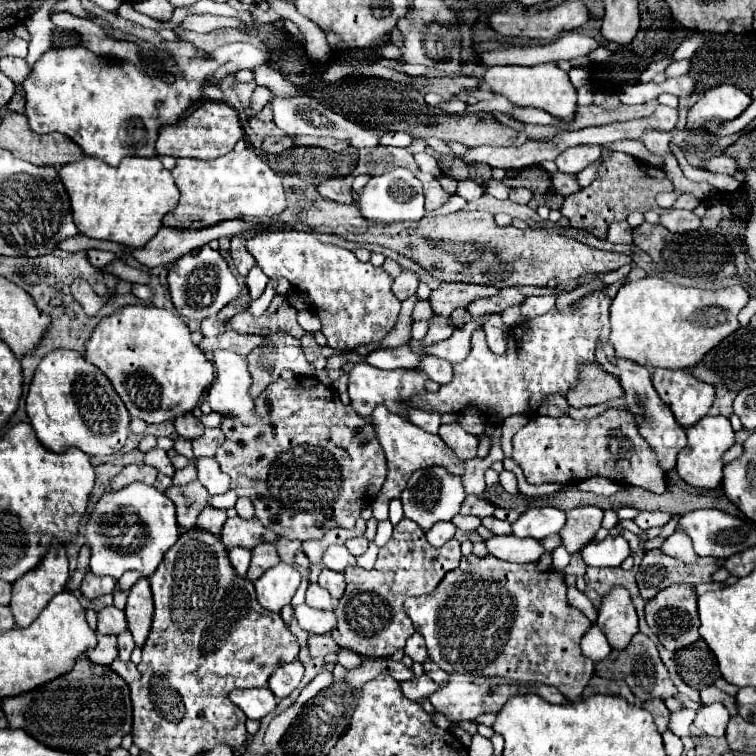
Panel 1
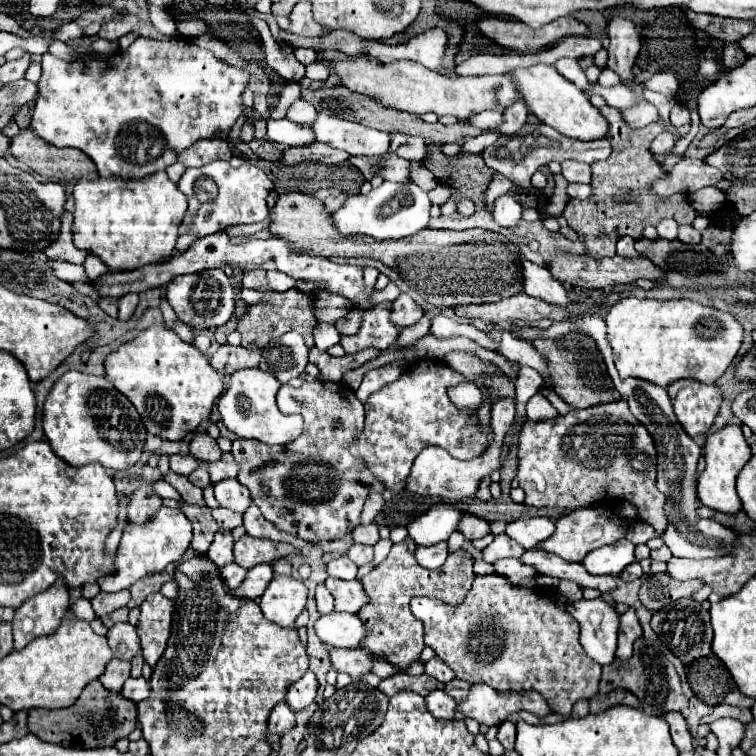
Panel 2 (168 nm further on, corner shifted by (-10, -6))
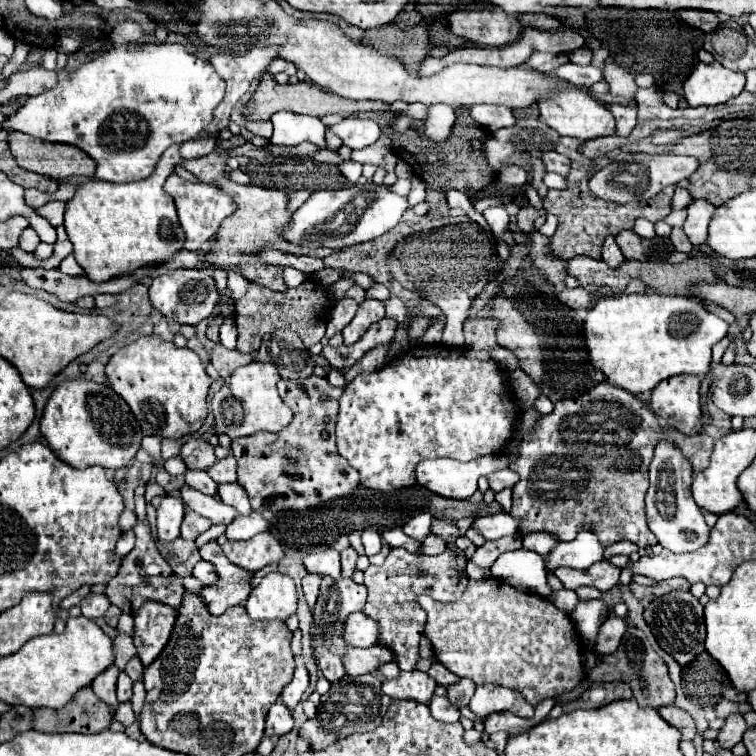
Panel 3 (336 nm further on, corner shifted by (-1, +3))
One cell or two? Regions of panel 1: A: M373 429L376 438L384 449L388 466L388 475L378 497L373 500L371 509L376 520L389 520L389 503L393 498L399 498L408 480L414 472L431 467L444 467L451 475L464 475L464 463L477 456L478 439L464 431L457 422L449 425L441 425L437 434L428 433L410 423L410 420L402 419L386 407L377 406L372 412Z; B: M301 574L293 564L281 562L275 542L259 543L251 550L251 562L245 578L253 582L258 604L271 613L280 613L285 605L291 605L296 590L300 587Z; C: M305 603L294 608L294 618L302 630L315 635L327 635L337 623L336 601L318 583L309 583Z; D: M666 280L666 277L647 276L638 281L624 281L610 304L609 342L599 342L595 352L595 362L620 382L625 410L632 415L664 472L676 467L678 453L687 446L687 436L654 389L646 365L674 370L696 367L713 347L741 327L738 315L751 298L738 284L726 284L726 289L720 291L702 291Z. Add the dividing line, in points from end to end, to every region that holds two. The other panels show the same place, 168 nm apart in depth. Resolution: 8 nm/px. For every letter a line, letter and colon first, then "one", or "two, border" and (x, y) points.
A: two, border (436, 434), (451, 448), (464, 462)
B: two, border (281, 562), (268, 568), (253, 582)
C: two, border (305, 604), (315, 608), (334, 610)
D: two, border (609, 342), (618, 357), (626, 358), (645, 367)

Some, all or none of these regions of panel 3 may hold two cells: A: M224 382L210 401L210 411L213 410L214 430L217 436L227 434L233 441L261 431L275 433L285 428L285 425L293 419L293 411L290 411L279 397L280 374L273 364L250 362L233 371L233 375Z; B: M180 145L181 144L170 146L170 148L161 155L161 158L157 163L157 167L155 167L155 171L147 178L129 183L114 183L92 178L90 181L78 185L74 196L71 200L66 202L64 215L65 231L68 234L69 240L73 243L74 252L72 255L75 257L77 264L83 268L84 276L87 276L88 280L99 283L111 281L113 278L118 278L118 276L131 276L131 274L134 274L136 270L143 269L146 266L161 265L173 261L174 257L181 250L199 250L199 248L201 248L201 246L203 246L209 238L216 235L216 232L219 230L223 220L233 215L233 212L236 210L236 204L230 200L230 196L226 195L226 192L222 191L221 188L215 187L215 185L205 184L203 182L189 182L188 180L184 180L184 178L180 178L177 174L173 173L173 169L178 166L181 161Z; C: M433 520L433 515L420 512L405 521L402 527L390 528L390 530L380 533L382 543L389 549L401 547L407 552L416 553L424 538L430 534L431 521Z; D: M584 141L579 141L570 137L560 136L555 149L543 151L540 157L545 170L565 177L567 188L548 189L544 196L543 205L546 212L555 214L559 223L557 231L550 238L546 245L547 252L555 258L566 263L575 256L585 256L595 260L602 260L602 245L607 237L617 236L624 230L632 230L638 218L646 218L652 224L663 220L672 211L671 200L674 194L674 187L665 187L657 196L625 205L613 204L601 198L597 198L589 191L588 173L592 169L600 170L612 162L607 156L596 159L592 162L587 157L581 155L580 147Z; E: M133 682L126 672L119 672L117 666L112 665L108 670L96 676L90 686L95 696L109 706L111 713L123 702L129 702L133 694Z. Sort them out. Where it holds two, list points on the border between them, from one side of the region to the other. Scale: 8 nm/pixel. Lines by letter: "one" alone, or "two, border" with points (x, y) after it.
A: one
B: two, border (172, 173), (162, 183), (162, 189), (173, 200), (178, 222), (185, 234), (184, 248)
C: two, border (402, 527), (402, 530), (410, 538), (420, 543)
D: two, border (554, 149), (566, 155), (570, 160), (570, 168), (565, 177)
E: two, border (120, 673), (115, 685), (116, 699), (120, 702)

